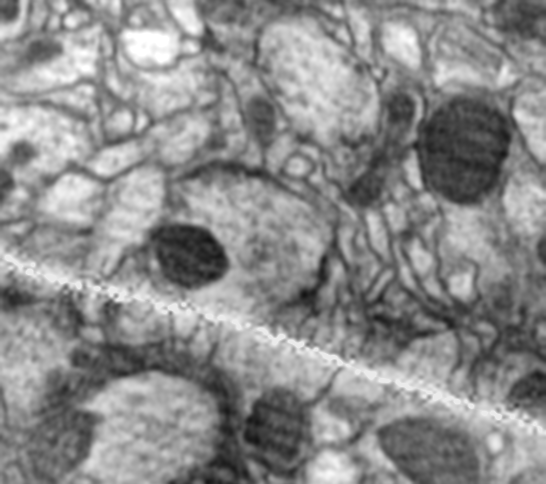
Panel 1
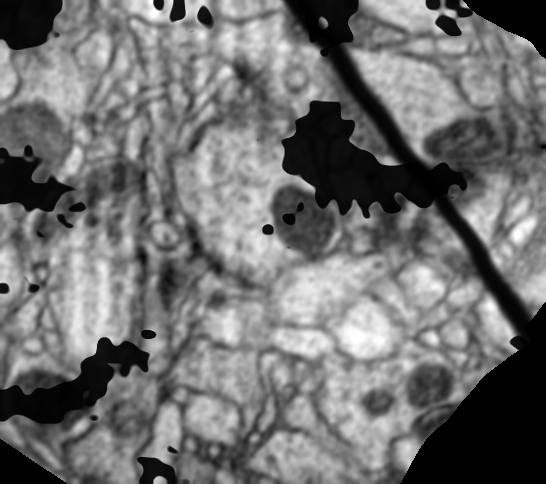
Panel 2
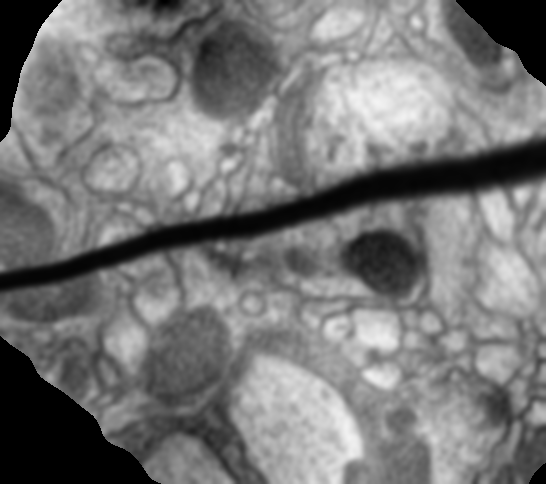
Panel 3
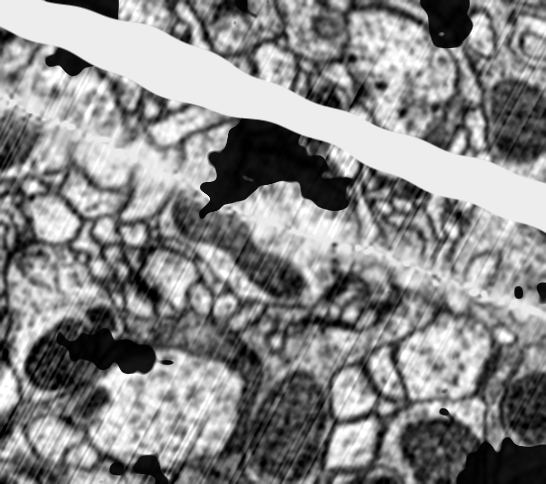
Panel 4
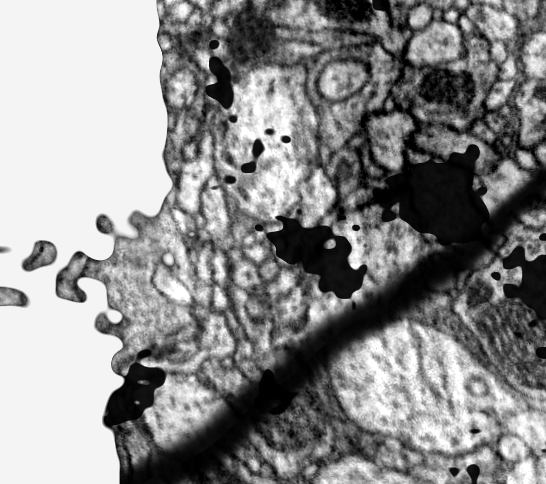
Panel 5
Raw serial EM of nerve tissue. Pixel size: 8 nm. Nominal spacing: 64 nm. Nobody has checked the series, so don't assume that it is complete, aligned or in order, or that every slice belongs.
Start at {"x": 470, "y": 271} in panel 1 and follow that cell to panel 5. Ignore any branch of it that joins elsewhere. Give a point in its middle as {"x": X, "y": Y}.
{"x": 174, "y": 292}

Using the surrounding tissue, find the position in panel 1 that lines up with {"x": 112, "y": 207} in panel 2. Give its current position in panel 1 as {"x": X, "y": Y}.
{"x": 356, "y": 160}

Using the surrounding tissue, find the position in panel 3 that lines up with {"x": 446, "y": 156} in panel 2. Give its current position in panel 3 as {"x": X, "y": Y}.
{"x": 372, "y": 478}

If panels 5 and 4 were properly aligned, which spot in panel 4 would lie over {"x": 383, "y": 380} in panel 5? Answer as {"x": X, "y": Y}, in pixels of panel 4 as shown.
{"x": 199, "y": 407}

